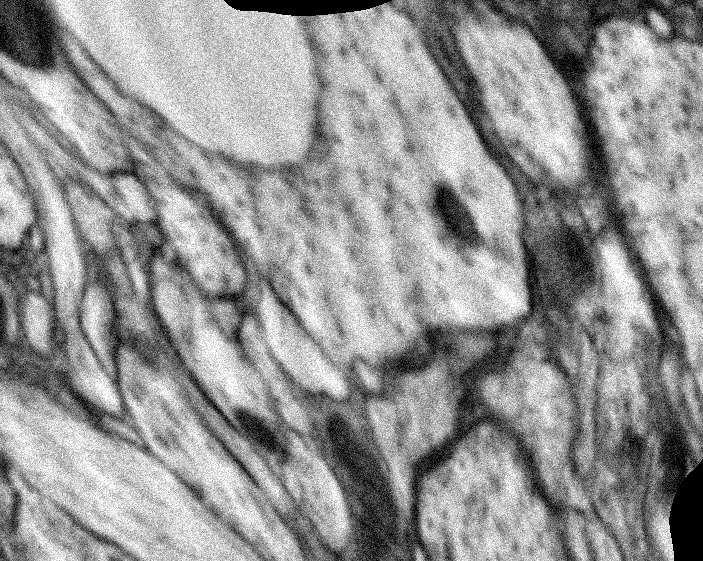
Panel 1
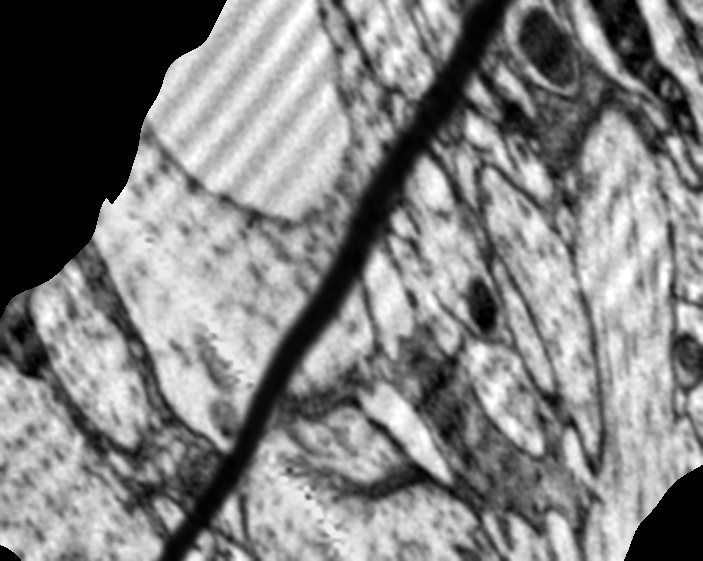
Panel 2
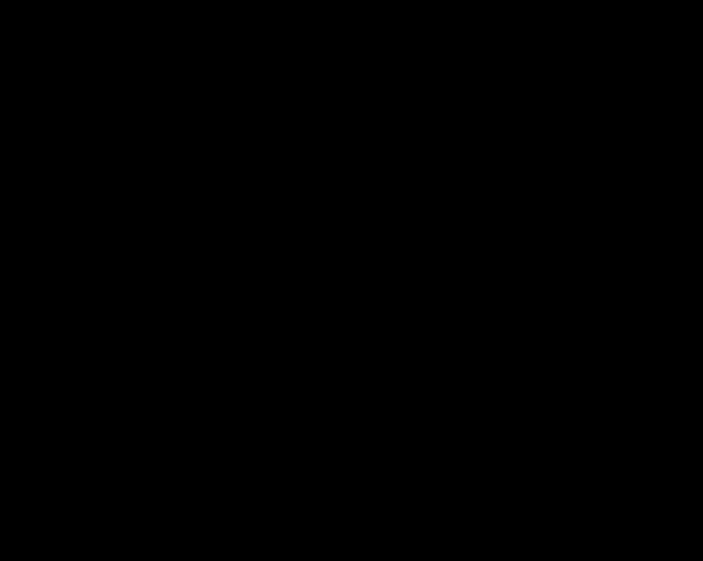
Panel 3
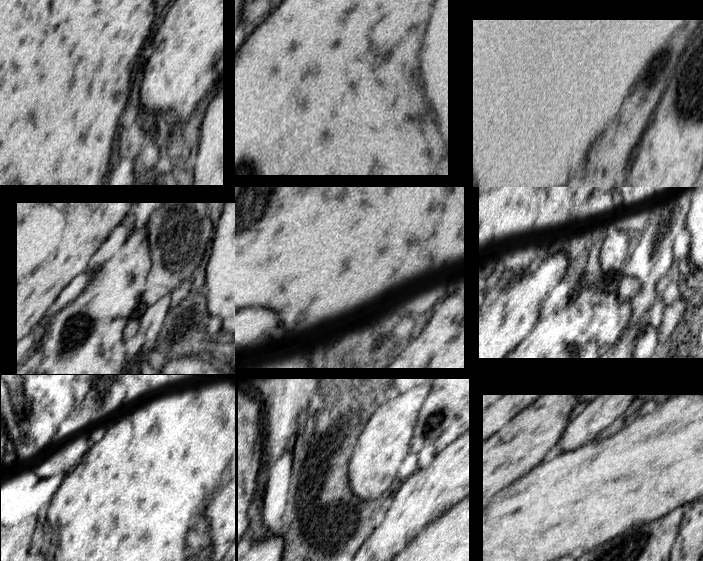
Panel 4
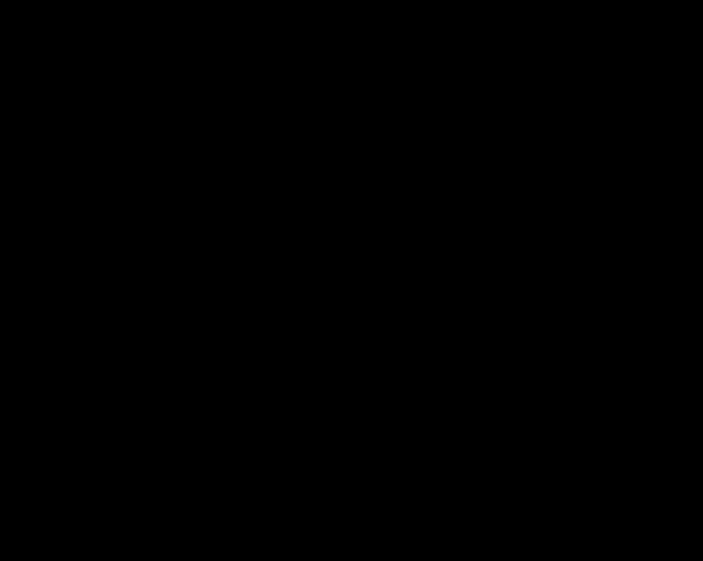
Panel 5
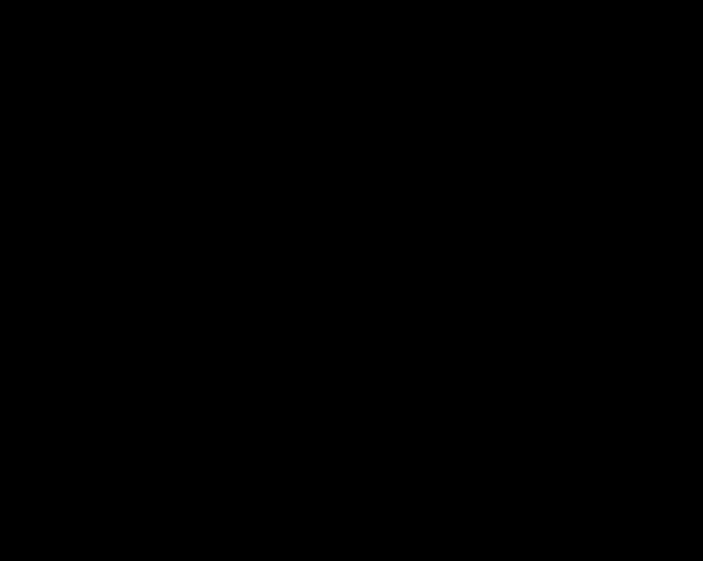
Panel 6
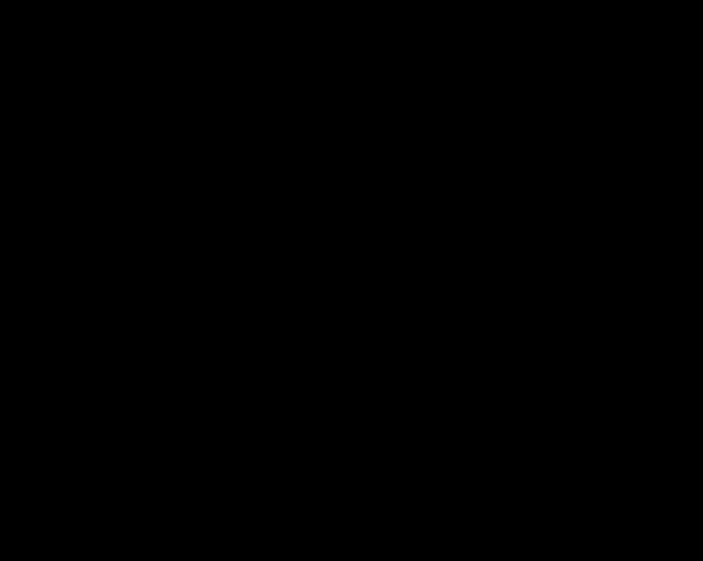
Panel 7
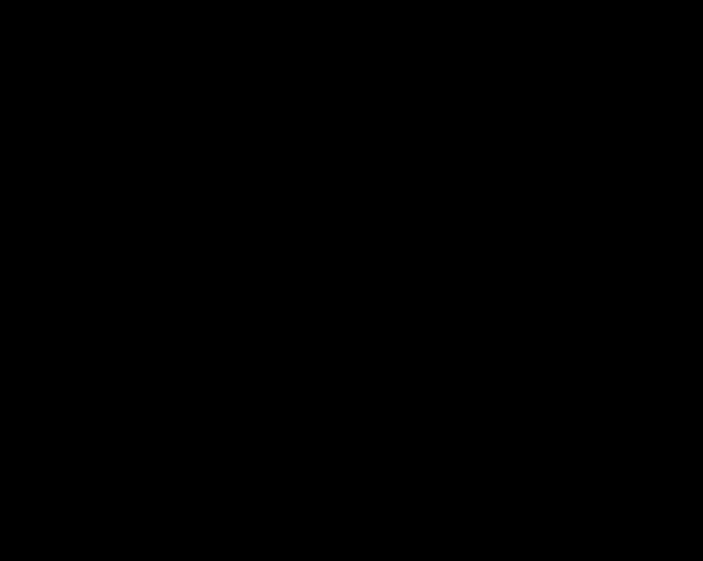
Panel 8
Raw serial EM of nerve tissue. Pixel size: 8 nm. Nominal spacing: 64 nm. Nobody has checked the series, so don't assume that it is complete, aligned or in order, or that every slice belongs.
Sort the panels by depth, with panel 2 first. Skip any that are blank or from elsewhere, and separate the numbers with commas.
2, 1, 4

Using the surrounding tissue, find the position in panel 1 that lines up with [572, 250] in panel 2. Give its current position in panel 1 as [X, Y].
[149, 454]

